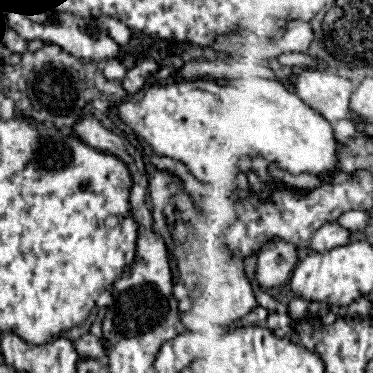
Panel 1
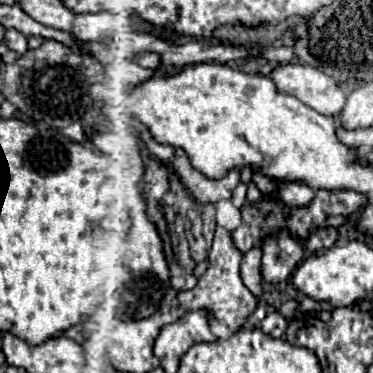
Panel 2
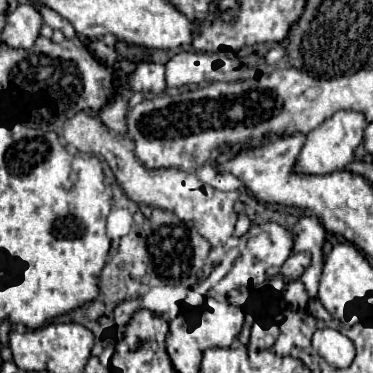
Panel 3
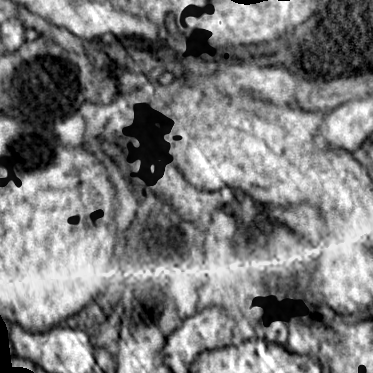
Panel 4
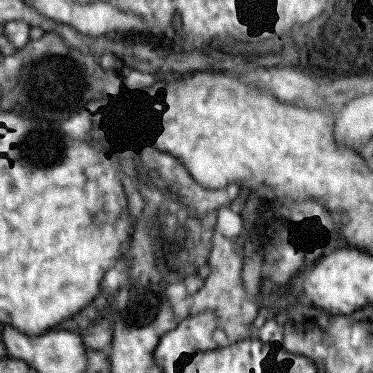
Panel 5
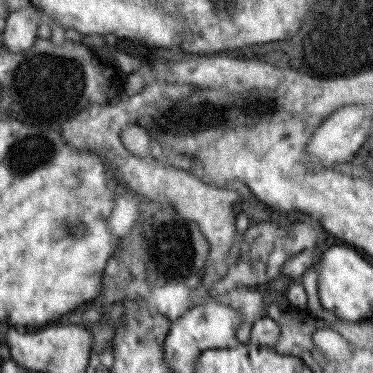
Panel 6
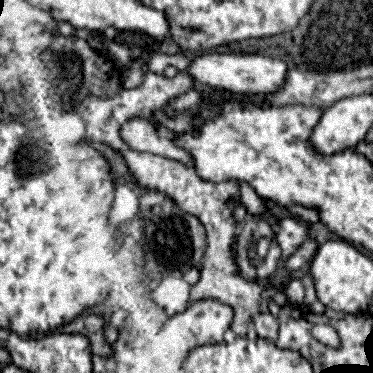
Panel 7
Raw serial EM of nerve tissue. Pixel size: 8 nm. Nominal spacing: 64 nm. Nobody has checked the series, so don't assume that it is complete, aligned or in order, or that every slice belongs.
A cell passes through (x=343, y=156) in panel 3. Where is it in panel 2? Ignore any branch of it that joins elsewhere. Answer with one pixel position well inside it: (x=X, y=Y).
(x=365, y=107)

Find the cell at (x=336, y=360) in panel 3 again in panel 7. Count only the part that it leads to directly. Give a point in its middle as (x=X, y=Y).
(x=328, y=336)

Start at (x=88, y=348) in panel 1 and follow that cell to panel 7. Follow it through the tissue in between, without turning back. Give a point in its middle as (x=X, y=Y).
(x=116, y=324)

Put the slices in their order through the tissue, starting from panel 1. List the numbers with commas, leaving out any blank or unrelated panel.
1, 2, 5, 4, 7, 6, 3

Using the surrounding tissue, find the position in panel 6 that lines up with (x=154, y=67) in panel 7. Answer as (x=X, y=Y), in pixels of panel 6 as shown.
(x=156, y=73)

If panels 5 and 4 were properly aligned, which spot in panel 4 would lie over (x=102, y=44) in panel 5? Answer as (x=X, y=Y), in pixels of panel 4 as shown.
(x=96, y=45)

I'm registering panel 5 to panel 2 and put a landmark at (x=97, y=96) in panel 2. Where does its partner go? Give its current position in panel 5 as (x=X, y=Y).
(x=95, y=89)

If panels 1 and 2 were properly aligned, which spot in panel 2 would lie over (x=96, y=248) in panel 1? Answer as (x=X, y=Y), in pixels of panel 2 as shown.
(x=100, y=248)

